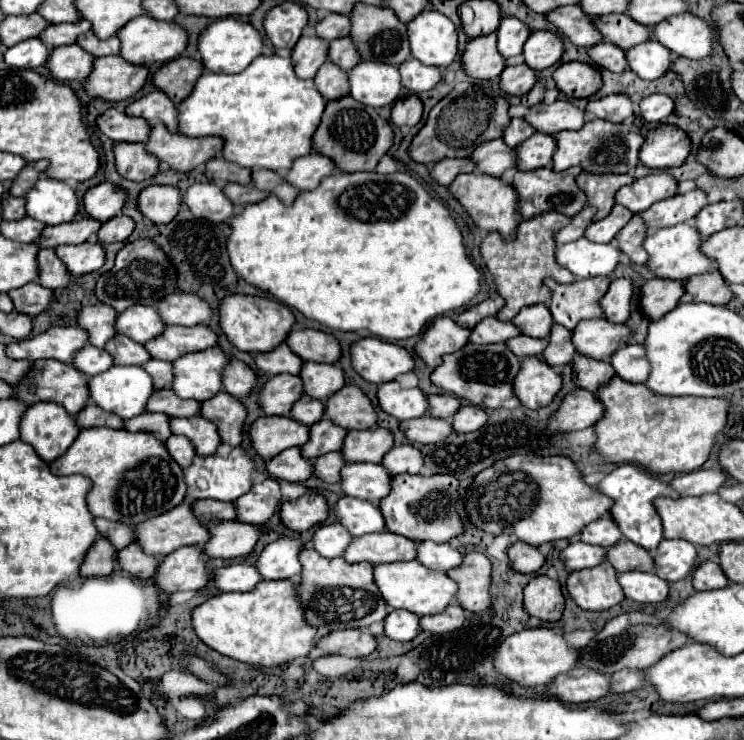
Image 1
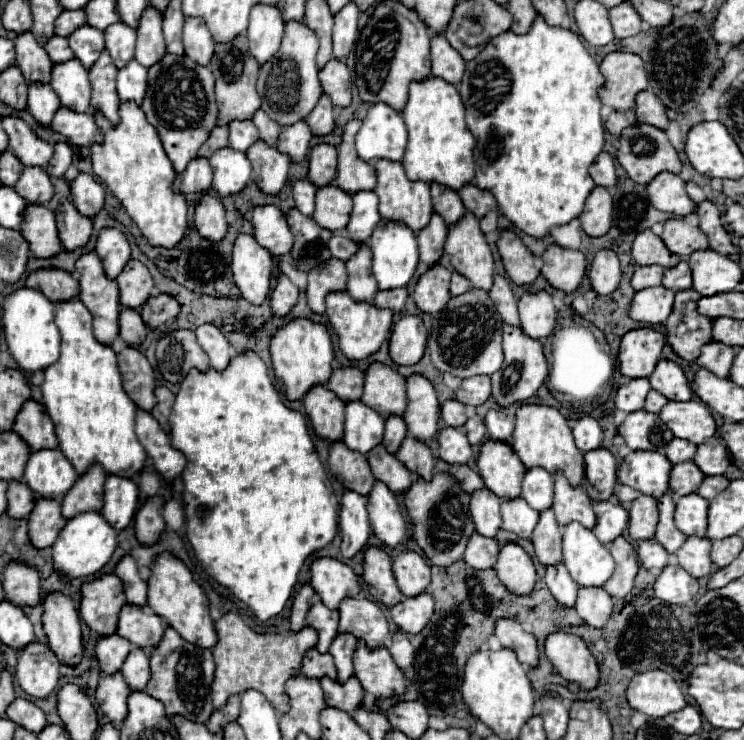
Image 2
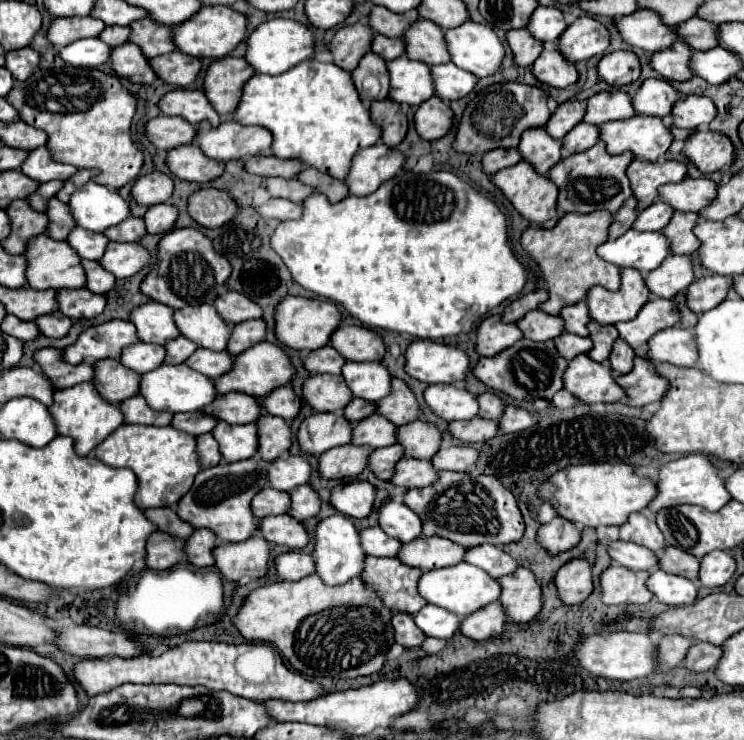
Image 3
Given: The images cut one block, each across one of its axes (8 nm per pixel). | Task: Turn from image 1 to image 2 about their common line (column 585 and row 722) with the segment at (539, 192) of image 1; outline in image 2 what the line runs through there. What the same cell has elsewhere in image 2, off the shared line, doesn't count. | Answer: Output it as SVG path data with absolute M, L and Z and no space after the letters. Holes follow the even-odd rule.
M166 628L164 640L156 646L156 650L152 650L150 656L150 682L146 692L164 704L168 716L184 716L186 720L196 720L196 724L206 724L214 712L210 698L212 678L212 652L188 644L174 632L174 628Z

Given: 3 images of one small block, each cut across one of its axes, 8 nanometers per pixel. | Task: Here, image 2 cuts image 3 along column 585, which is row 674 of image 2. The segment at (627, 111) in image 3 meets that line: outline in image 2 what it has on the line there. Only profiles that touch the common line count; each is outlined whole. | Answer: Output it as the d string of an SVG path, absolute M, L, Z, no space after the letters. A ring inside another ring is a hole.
M114 674L114 676L102 676L100 684L96 688L96 704L100 706L100 710L104 712L104 716L112 722L124 722L124 718L128 716L126 710L126 700L130 696L130 688L124 682L122 674Z

